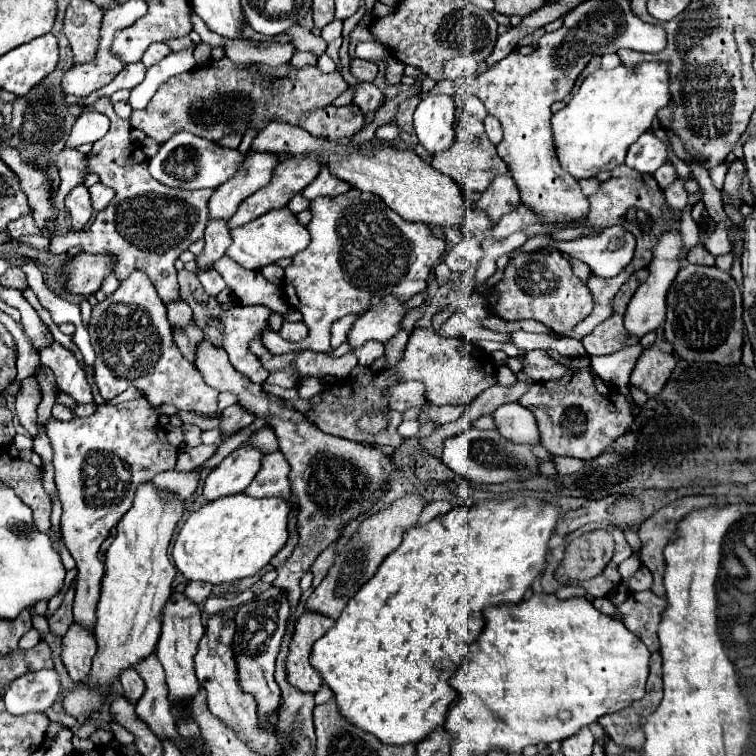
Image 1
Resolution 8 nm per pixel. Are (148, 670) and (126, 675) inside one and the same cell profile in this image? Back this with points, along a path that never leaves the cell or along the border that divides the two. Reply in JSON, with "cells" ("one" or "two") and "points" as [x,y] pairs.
{"cells":"two","points":[[133,667],[137,671],[137,674],[141,676],[145,683],[145,691],[143,692],[141,699],[136,704]]}

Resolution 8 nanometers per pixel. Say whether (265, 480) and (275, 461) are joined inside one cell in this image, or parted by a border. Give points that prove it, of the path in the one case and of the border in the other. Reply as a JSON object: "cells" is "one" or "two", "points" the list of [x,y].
{"cells":"one","points":[[275,473]]}

